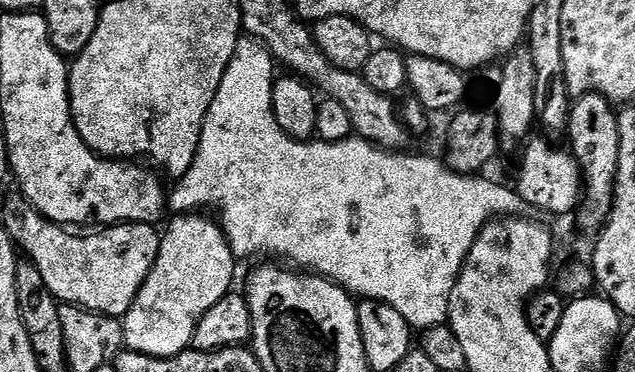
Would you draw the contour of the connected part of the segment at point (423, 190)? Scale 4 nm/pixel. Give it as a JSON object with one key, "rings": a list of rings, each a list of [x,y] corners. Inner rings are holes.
{"rings":[[[241,37],[238,41],[238,49],[234,49],[234,57],[222,77],[222,85],[218,85],[218,93],[206,113],[198,153],[194,157],[188,172],[180,179],[175,180],[176,192],[173,195],[171,192],[167,196],[167,206],[171,210],[173,207],[173,212],[177,216],[207,211],[215,213],[214,211],[217,211],[220,214],[216,214],[220,228],[224,231],[229,247],[237,260],[252,259],[255,255],[273,255],[276,258],[273,260],[283,261],[301,272],[320,275],[324,279],[329,279],[331,283],[337,283],[353,297],[359,297],[361,300],[373,299],[379,303],[385,303],[390,309],[396,309],[398,313],[402,313],[402,317],[406,317],[409,327],[413,329],[441,326],[448,317],[450,293],[460,275],[460,266],[464,264],[485,223],[493,217],[519,217],[535,220],[538,215],[536,207],[527,203],[511,186],[503,187],[502,184],[495,183],[492,179],[480,179],[484,177],[479,174],[460,175],[456,171],[451,171],[447,163],[439,158],[436,160],[431,159],[428,155],[400,155],[404,153],[376,147],[359,137],[349,137],[337,143],[292,139],[280,128],[274,117],[274,109],[272,108],[274,74],[272,75],[272,67],[274,68],[272,54],[268,52],[267,47],[259,39]]]}

